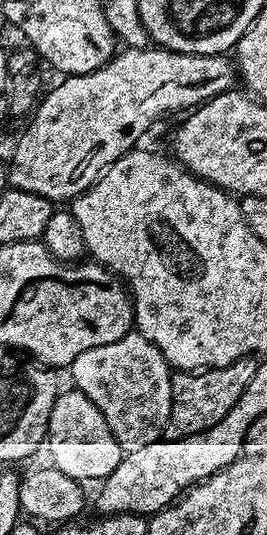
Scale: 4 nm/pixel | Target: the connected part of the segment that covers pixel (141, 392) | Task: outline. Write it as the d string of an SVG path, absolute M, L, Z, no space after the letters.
M139 331L127 333L118 343L82 351L70 367L72 381L102 411L114 439L124 453L134 453L161 440L172 406L172 373L164 356Z

